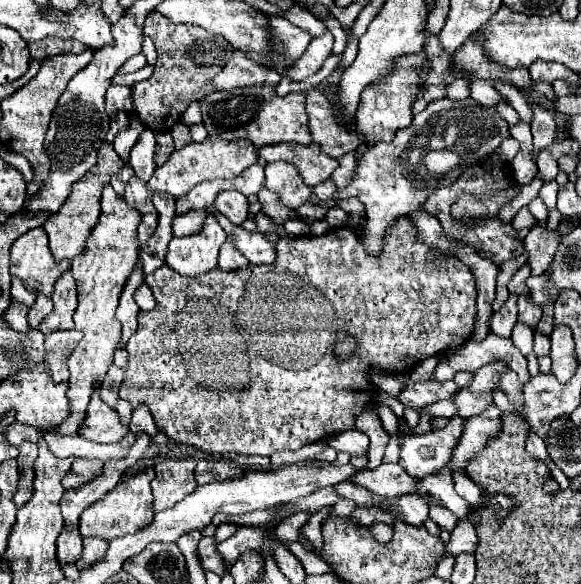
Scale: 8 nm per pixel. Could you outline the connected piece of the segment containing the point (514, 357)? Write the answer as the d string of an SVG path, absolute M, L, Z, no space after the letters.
M488 334L482 342L468 340L464 346L454 350L446 362L440 362L436 366L436 380L452 380L456 372L476 372L480 366L492 360L506 360L508 368L518 374L520 384L524 386L530 380L530 374L526 370L526 358L512 346L510 338L500 338L496 334Z

